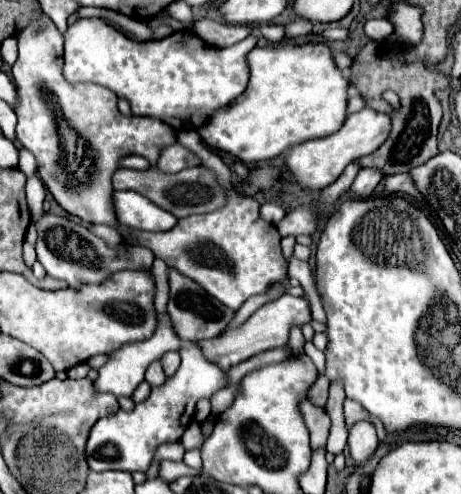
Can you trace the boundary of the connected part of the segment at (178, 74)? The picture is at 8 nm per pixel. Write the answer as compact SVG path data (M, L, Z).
M79 18L69 24L65 38L65 68L63 74L71 82L93 82L113 90L117 96L127 98L135 116L151 116L169 124L173 130L197 130L219 108L229 106L245 88L249 70L245 56L255 48L257 38L249 36L227 48L211 48L197 34L179 30L163 40L131 40L101 18Z

